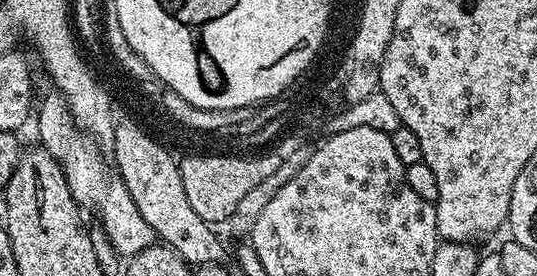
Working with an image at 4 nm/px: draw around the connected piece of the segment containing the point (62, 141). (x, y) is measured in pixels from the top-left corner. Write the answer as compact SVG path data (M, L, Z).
M49 91L42 101L40 98L35 109L35 125L36 121L37 133L41 136L40 148L46 149L61 164L67 187L71 187L71 195L82 210L93 209L94 215L101 220L98 221L99 228L107 235L114 251L122 258L128 259L148 245L154 244L151 227L143 220L143 215L139 215L139 207L135 207L131 195L127 195L127 183L123 183L123 179L106 156L104 159L101 155L102 150L97 142L73 124L73 117L60 93Z

